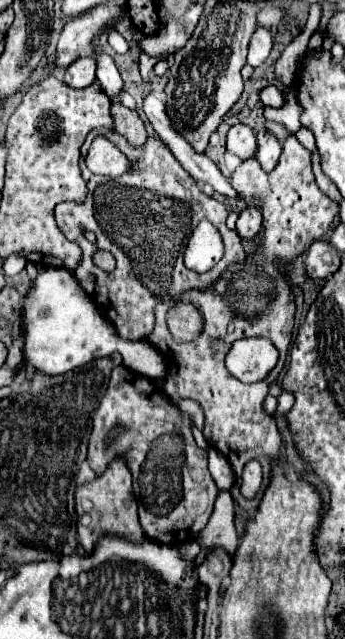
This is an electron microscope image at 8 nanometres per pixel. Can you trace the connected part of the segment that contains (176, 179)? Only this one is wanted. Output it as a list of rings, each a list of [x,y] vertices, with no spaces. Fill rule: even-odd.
[[[102,129],[102,133],[112,143],[116,143],[116,147],[120,147],[134,165],[134,169],[130,173],[120,177],[120,183],[124,186],[136,188],[136,195],[158,195],[158,197],[118,197],[118,195],[124,193],[122,191],[124,187],[120,187],[118,181],[110,181],[108,177],[100,177],[100,175],[94,175],[92,171],[88,171],[88,167],[84,165],[84,155],[86,155],[92,139],[96,137],[96,135],[88,133],[88,137],[86,137],[86,141],[82,145],[80,171],[82,171],[82,177],[84,177],[84,181],[88,185],[90,197],[82,204],[66,201],[56,205],[56,223],[58,223],[58,229],[64,233],[64,237],[68,241],[74,241],[82,249],[82,261],[74,269],[74,277],[76,277],[78,285],[94,299],[96,307],[116,327],[116,331],[118,331],[118,335],[122,339],[140,341],[140,329],[146,329],[144,331],[144,339],[148,339],[148,335],[152,333],[152,329],[154,329],[154,307],[164,303],[162,297],[178,297],[180,293],[186,293],[188,289],[208,289],[208,285],[212,285],[212,281],[220,279],[220,273],[224,273],[224,269],[228,265],[232,265],[236,261],[242,263],[246,259],[246,253],[244,253],[244,247],[242,247],[242,241],[240,241],[238,233],[230,231],[226,227],[226,223],[224,223],[226,217],[228,217],[228,209],[220,201],[216,201],[214,197],[204,195],[198,189],[196,181],[178,165],[178,161],[172,157],[170,149],[160,139],[148,137],[142,147],[132,147],[124,135],[120,135],[120,133],[112,131],[112,129]],[[202,219],[212,221],[212,225],[220,231],[222,243],[224,243],[224,257],[220,259],[220,265],[216,265],[214,269],[210,269],[204,275],[198,275],[198,273],[192,273],[192,271],[188,271],[184,267],[182,257],[184,257],[186,239],[190,237],[190,233],[184,233],[184,231],[194,231],[194,227]],[[88,231],[92,231],[96,235],[96,243],[90,243],[84,237]],[[92,251],[110,251],[114,255],[114,259],[116,259],[116,269],[110,271],[110,273],[98,269],[92,263]]]

